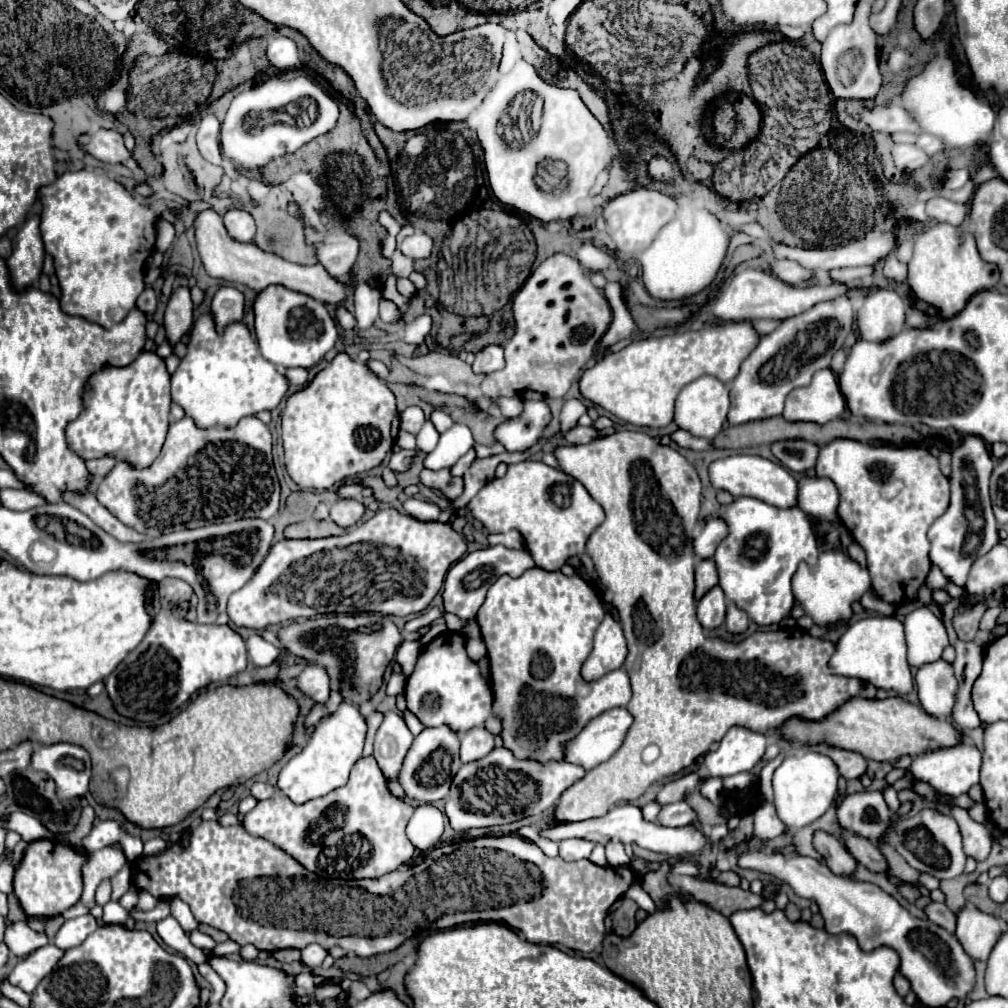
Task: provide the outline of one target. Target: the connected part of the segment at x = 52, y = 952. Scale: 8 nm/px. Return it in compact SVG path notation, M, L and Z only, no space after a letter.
M47 943L45 947L33 951L29 957L25 957L9 975L9 983L33 993L37 989L37 985L41 983L41 979L45 979L53 967L57 965L57 961L63 957L63 949L55 947L53 943Z

